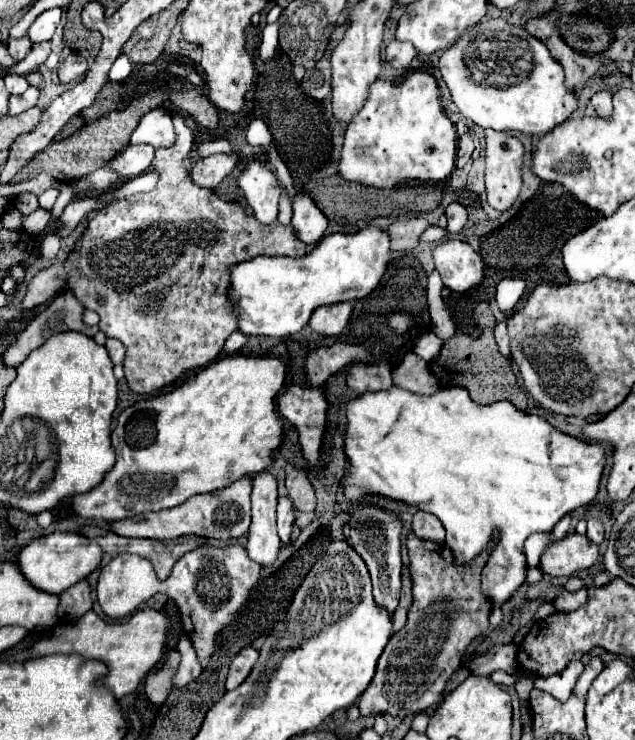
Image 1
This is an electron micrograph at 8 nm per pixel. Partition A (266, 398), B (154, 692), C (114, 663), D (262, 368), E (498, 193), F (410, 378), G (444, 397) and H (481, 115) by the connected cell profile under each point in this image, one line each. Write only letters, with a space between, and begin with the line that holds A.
A D
B
C
E
F
G
H

